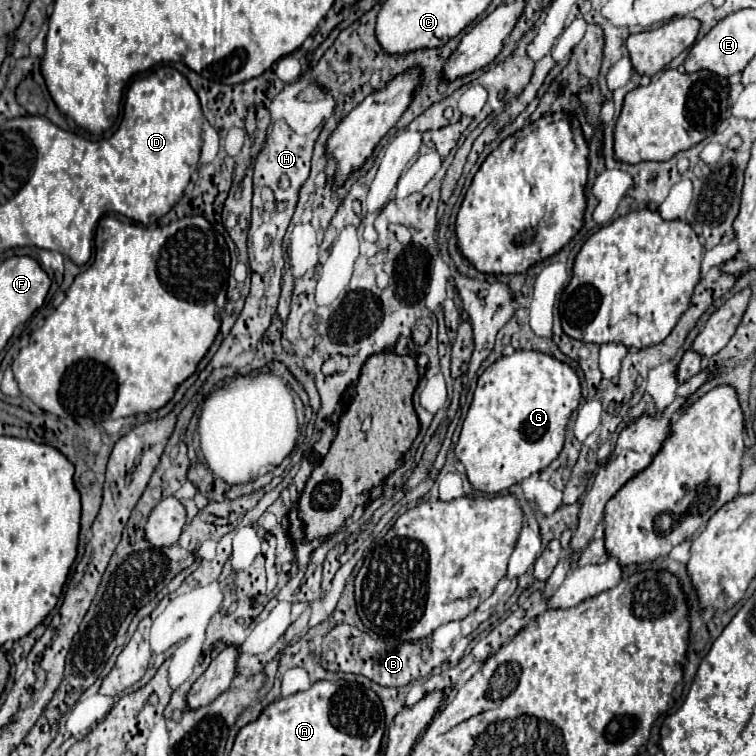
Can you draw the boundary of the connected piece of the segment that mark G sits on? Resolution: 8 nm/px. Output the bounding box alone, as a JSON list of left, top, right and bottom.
[455,350,581,494]

